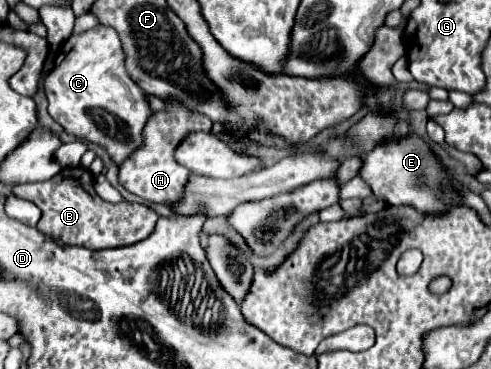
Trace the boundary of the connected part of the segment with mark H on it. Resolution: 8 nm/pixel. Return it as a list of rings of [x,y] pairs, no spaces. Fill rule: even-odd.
[[[164,99],[164,111],[152,113],[150,121],[146,121],[146,129],[142,131],[142,149],[118,165],[120,185],[142,199],[170,207],[170,201],[178,201],[178,197],[182,197],[182,185],[186,185],[186,177],[190,177],[190,171],[174,161],[174,147],[190,131],[210,131],[210,127],[212,121],[202,117],[202,113],[194,113],[192,109],[182,107],[180,101]]]

